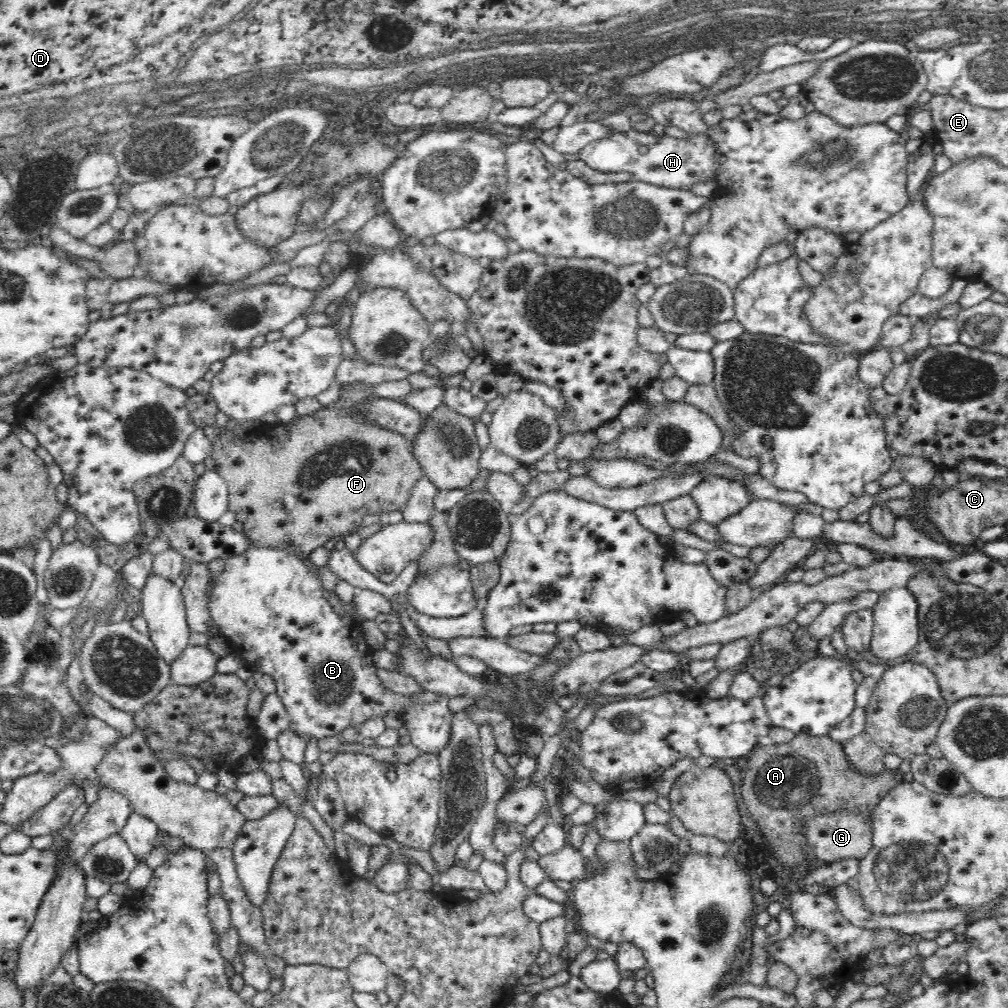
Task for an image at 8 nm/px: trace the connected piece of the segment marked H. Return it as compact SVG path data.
M633 128L628 132L613 132L608 138L602 138L596 142L590 142L579 152L579 159L590 168L600 172L627 172L632 173L632 178L647 182L651 185L670 187L674 189L690 190L696 182L714 179L720 165L715 152L714 143L703 134L689 134L687 139L678 139L669 135L654 136L648 132L640 132Z

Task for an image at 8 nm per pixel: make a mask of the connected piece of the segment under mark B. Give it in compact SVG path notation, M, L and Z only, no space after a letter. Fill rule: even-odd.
M250 546L244 554L234 555L226 560L223 571L216 576L216 582L212 587L212 594L210 594L208 598L211 620L213 620L213 624L219 629L220 634L226 638L232 652L236 652L244 658L247 668L272 676L277 686L276 693L280 695L280 699L282 699L286 711L290 714L290 730L307 743L308 738L310 740L320 740L320 738L333 737L334 734L346 730L348 726L362 726L364 722L372 718L383 718L388 712L400 714L411 701L411 698L409 698L410 695L394 693L384 687L382 681L380 681L376 675L378 667L372 660L372 650L366 640L365 622L374 619L377 614L393 612L391 599L373 590L361 589L360 592L357 591L359 590L356 590L356 596L353 598L353 604L357 607L357 609L354 610L354 614L345 612L346 616L341 617L338 613L334 612L334 609L332 609L332 606L324 597L325 591L320 577L314 571L310 571L301 558L286 552L284 549Z

